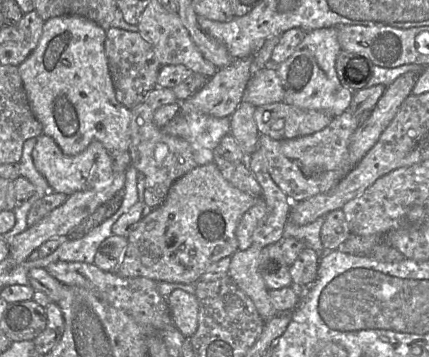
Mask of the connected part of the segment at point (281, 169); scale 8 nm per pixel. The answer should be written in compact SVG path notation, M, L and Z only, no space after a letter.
M345 111L333 117L327 126L313 134L281 140L260 134L258 144L265 154L267 169L275 183L292 202L298 202L330 191L349 173L349 140L360 124L357 115Z

